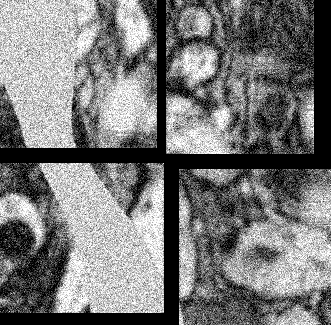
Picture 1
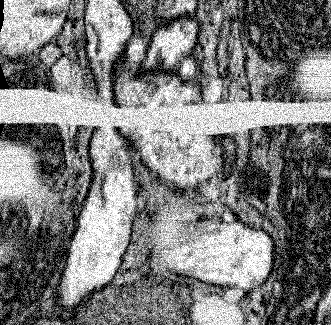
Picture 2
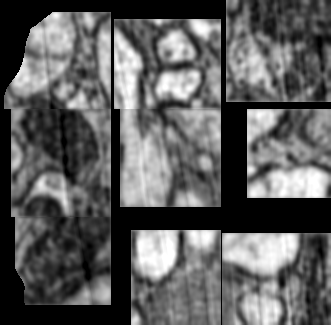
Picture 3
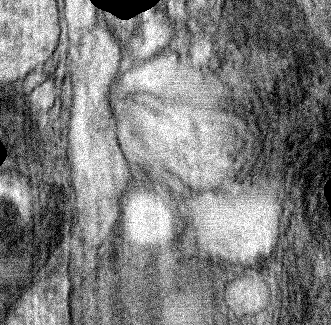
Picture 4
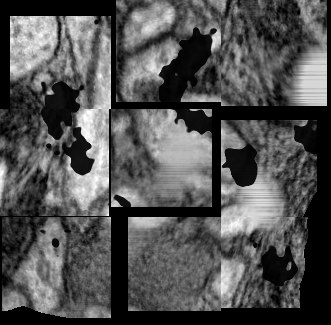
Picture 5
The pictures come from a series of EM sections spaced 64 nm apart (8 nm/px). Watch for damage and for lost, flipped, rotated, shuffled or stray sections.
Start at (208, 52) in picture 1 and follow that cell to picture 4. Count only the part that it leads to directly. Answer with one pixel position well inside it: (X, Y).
(151, 76)

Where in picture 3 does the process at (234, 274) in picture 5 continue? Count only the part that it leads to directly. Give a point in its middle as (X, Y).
(259, 309)

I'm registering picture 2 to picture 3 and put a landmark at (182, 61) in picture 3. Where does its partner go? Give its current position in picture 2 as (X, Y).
(176, 17)

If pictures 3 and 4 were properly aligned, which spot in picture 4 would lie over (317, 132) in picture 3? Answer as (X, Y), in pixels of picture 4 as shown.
(264, 167)

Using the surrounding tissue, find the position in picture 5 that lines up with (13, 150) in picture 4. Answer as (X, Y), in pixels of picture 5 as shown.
(13, 130)

